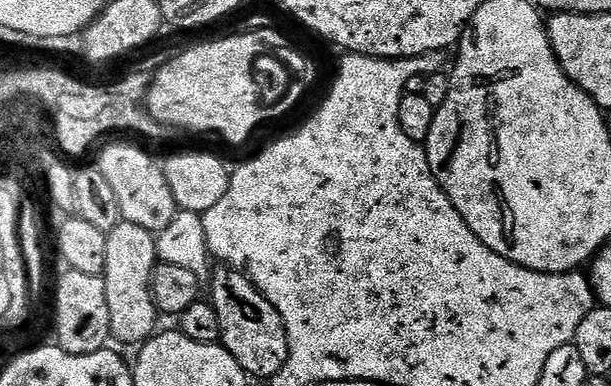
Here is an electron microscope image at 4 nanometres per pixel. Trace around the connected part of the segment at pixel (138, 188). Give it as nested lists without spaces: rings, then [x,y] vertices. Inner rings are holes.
[[[113,143],[102,149],[95,166],[111,184],[115,198],[119,200],[119,213],[124,222],[156,233],[167,229],[167,225],[175,221],[179,208],[171,193],[171,185],[167,185],[161,163],[153,160],[147,152],[129,143]]]

